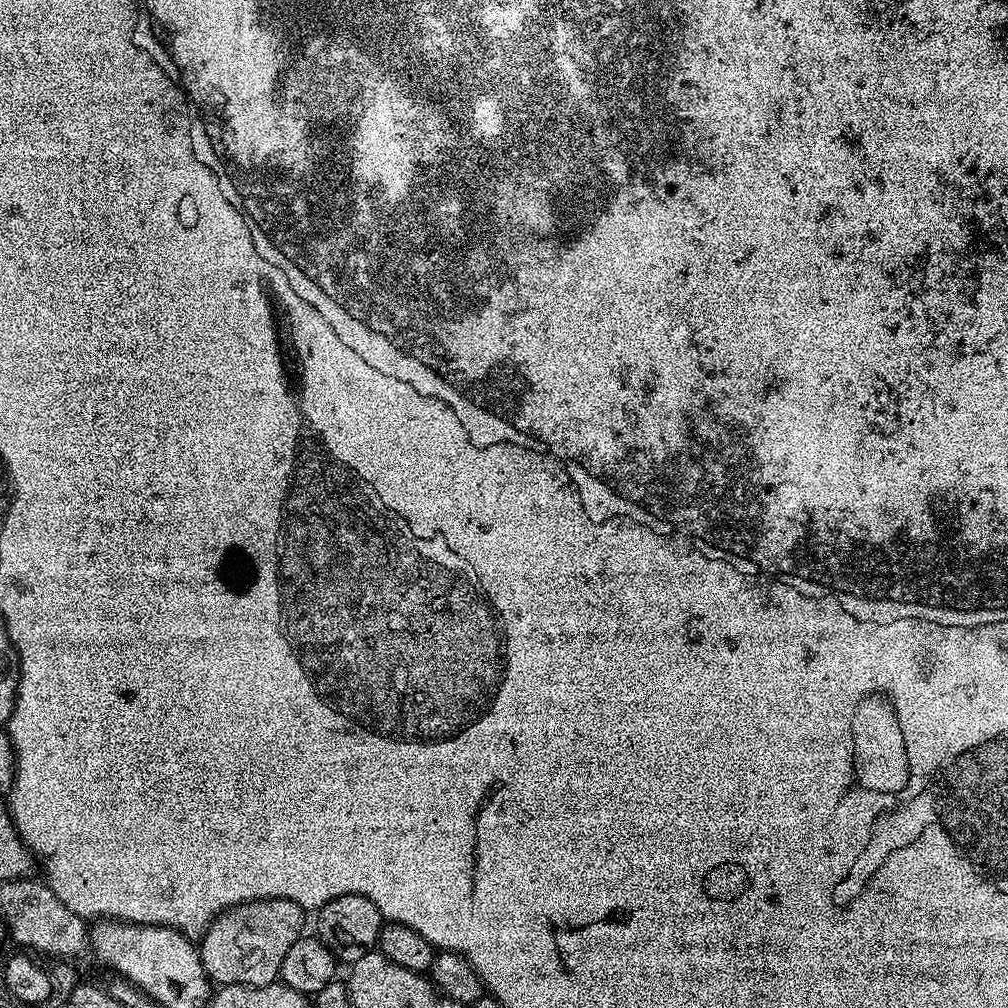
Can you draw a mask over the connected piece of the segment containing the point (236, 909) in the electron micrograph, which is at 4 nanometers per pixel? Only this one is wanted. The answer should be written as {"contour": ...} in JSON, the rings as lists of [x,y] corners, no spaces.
{"contour":[[[247,900],[245,904],[236,904],[221,912],[204,930],[202,939],[198,944],[201,964],[209,981],[213,985],[245,984],[246,986],[266,986],[277,983],[282,958],[294,946],[294,942],[305,935],[304,928],[305,909],[299,908],[289,900]]]}

